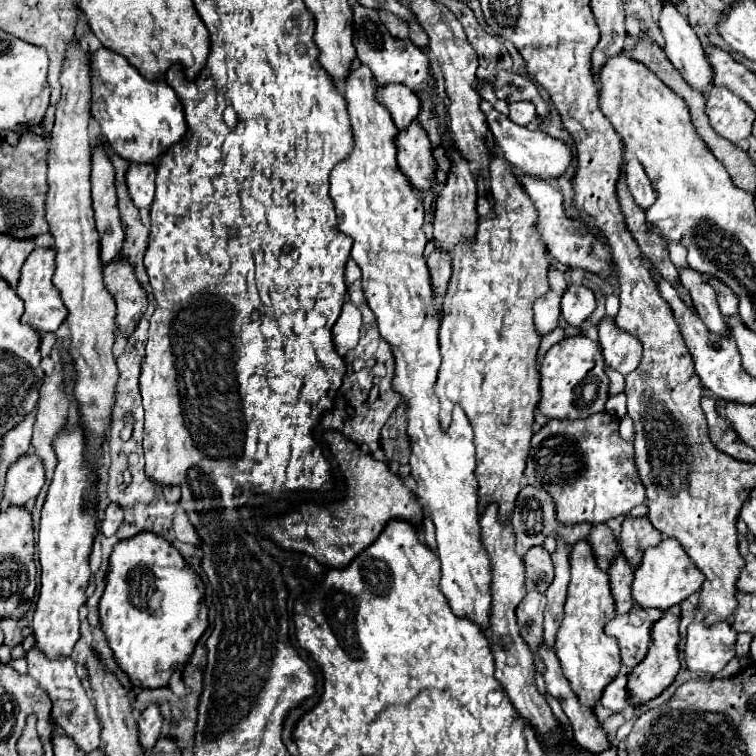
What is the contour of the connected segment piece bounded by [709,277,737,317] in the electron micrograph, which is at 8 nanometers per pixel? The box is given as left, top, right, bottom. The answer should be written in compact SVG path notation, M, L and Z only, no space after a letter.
M709 279L709 283L713 285L713 289L717 291L717 301L721 307L721 313L725 317L733 317L737 313L737 297L733 295L733 291L729 291L729 287L725 287L719 279Z

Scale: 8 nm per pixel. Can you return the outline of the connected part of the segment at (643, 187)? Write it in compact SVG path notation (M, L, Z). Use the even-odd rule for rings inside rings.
M633 155L627 157L627 163L625 163L625 179L627 179L627 187L629 187L635 203L643 209L651 207L653 201L657 199L657 191L653 189L643 165Z

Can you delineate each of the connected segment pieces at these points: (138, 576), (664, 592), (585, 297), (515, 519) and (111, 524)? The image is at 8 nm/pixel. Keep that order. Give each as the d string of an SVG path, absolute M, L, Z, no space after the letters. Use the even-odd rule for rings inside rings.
M141 531L131 539L119 541L109 559L107 587L99 601L99 617L113 649L115 661L129 675L131 683L141 687L165 687L175 667L187 663L195 643L207 629L207 605L205 585L195 569L179 555L179 551L163 537Z
M663 539L657 547L645 551L641 565L635 569L633 579L633 599L641 607L659 607L669 609L681 601L685 601L689 595L697 593L703 583L703 573L691 563L683 547L675 539Z
M571 283L561 297L561 315L573 327L579 327L595 311L595 295L585 285Z
M523 485L511 515L511 525L515 531L515 551L519 555L525 555L533 545L543 545L543 539L549 533L559 533L569 545L573 545L573 527L557 523L551 495L537 485Z
M109 503L109 507L105 509L105 517L103 517L103 523L101 523L101 531L103 535L113 535L119 525L123 523L123 509L117 505L117 503Z

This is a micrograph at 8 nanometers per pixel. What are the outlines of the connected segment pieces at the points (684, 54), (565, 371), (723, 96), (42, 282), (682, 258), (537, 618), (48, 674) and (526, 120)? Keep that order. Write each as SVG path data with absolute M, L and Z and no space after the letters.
M661 3L659 27L665 37L665 53L669 61L679 69L689 85L703 91L711 83L711 65L707 63L701 41L687 17L679 11L677 3Z
M581 333L561 339L543 357L539 373L541 401L537 407L549 419L585 419L593 413L605 411L605 401L609 397L609 377L605 373L603 355L597 341L591 341Z
M725 87L711 89L705 111L711 119L711 127L727 141L737 143L751 135L755 121L753 109L743 99L737 99L737 95L731 91L725 91Z
M35 247L33 253L23 263L21 277L19 277L19 283L17 283L17 295L25 301L25 313L23 313L21 321L31 325L35 331L39 331L39 335L45 335L49 331L57 331L57 327L67 317L67 307L63 305L61 295L51 281L53 273L55 273L55 253L57 253L55 249Z
M669 241L669 253L671 253L671 261L673 261L679 269L689 269L689 265L687 265L687 251L685 251L685 247L681 247L679 243L675 245L673 241Z
M531 591L523 597L523 601L517 607L517 621L521 627L521 637L529 643L531 651L535 651L535 665L537 671L543 673L545 667L541 667L541 661L537 657L537 643L543 641L543 613L545 613L545 595Z
M35 647L25 655L25 659L29 665L27 673L47 691L53 703L53 709L51 709L53 723L59 725L81 751L89 753L97 749L97 717L93 715L93 705L89 703L83 681L75 673L75 663L71 659L57 659L57 663L49 663L45 655L41 655L41 651L37 651Z
M519 101L519 103L511 103L509 105L509 119L515 121L521 127L531 127L537 119L537 111L535 105L529 101Z

